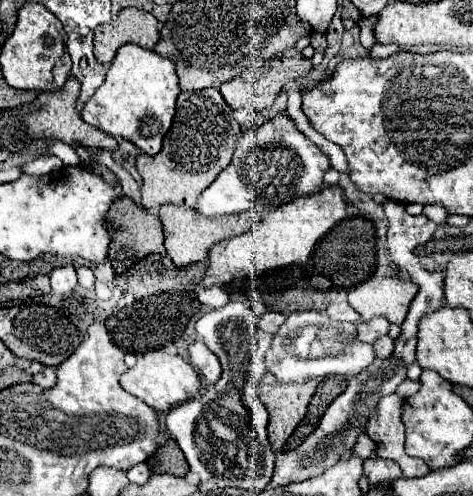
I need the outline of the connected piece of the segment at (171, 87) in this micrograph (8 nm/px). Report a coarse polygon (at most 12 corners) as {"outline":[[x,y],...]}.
{"outline":[[123,45],[83,105],[89,125],[161,151],[179,77]]}

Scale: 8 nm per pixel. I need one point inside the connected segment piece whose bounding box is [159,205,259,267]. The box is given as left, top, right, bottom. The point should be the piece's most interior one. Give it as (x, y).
(188, 234)

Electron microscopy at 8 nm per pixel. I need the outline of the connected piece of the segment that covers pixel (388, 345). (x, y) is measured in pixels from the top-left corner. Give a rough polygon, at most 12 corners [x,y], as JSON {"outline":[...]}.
{"outline":[[383,335],[373,343],[375,357],[387,359],[393,351],[393,339]]}

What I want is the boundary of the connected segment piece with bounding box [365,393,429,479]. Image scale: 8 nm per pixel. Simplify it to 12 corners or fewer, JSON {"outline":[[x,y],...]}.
{"outline":[[381,397],[365,433],[373,455],[395,461],[405,479],[425,477],[429,467],[403,451],[403,399]]}

